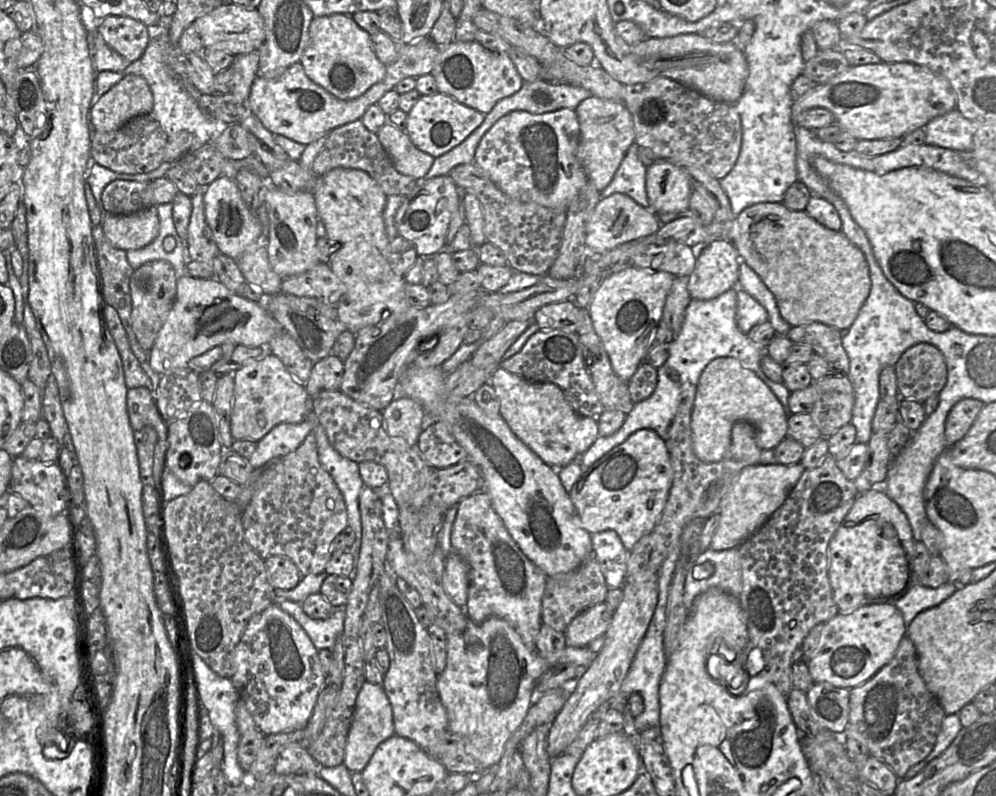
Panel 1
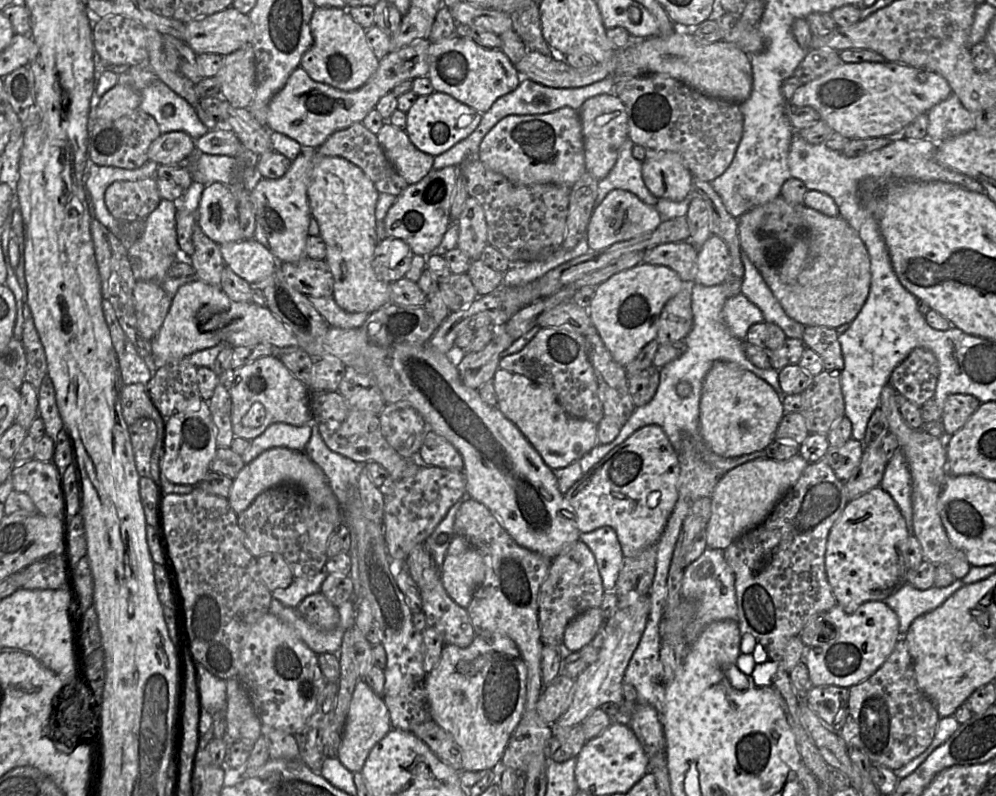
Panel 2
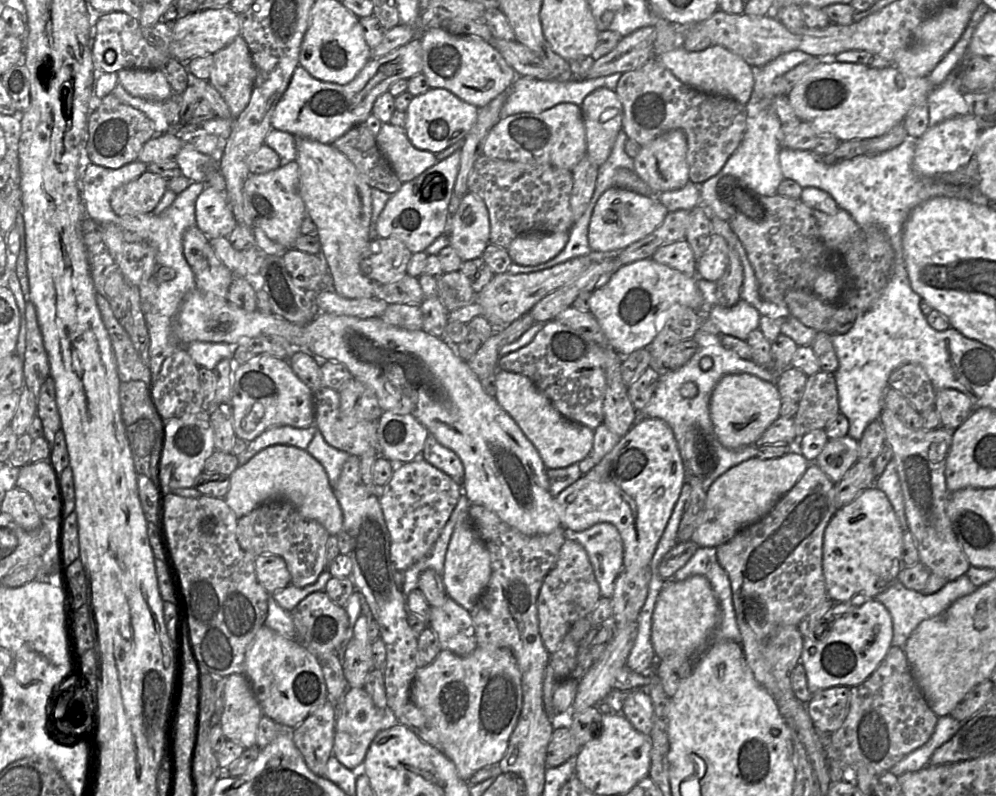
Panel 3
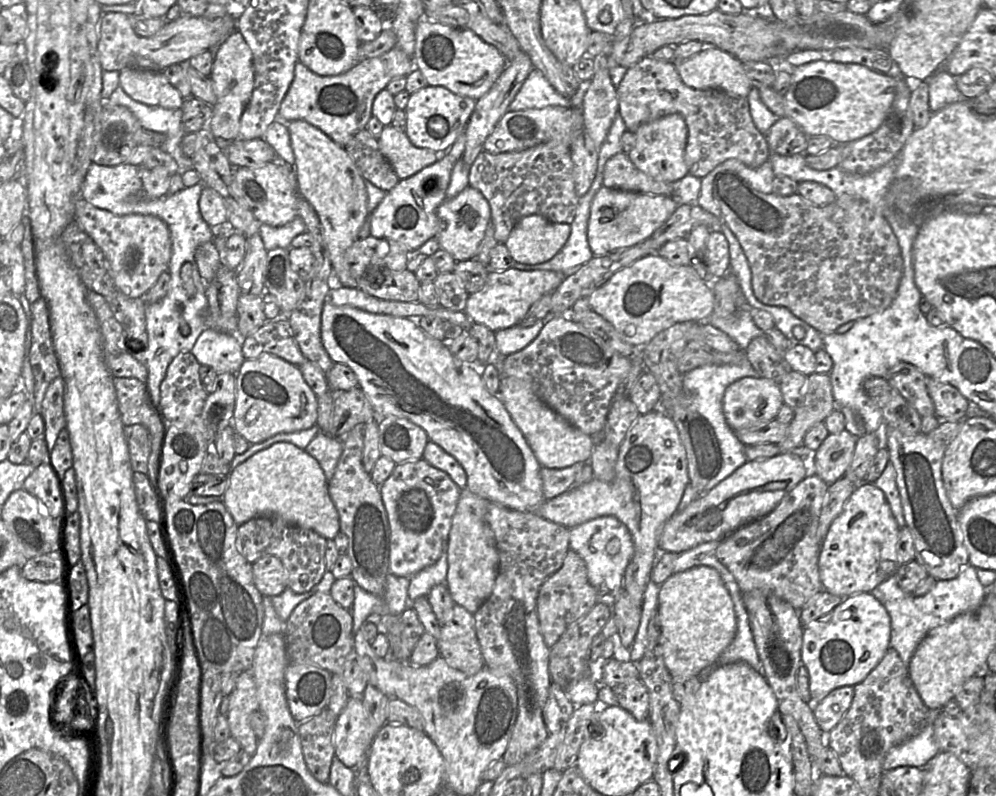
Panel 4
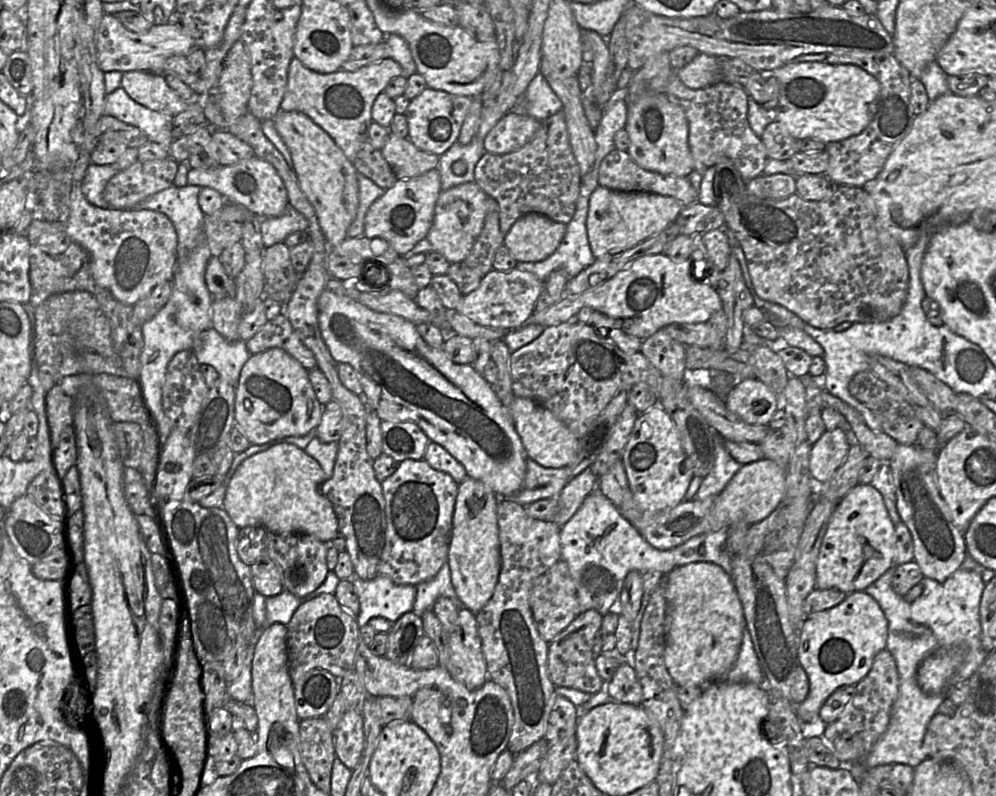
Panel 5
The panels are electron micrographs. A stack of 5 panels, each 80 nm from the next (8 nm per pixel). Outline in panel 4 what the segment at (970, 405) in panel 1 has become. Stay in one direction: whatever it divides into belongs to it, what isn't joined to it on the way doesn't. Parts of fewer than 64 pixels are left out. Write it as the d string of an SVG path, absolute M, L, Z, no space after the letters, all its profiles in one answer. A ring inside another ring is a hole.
M926 377L928 393L941 421L961 422L966 418L969 401L954 386Z

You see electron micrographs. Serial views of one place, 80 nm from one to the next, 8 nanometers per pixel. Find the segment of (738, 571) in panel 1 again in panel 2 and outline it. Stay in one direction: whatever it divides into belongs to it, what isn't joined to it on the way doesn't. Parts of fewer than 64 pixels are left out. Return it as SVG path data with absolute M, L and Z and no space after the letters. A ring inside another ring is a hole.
M707 547L696 560L685 568L682 577L682 596L694 608L693 618L684 630L689 647L712 622L728 619L738 621L735 576L725 560L724 549Z

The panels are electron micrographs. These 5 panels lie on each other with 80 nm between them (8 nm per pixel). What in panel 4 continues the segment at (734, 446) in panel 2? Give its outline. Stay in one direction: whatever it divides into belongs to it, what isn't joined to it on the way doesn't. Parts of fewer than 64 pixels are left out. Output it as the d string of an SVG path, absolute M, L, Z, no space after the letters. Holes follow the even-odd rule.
M743 377L725 390L723 414L734 431L760 429L774 420L783 397L778 384L765 378Z

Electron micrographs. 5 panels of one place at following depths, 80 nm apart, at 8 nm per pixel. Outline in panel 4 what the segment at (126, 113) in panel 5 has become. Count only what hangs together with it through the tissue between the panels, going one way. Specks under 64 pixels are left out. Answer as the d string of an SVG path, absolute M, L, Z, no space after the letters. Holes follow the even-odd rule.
M120 85L104 104L125 106L135 115L142 128L165 133L167 139L159 148L176 161L177 173L183 174L194 169L191 157L186 156L181 149L185 134L181 124L182 108L168 109L146 105L132 99Z

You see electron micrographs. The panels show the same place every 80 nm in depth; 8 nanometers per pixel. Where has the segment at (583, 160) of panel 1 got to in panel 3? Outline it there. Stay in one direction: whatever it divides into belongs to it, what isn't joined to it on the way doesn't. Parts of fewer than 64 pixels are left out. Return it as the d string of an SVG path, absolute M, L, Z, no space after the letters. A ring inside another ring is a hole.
M602 87L585 97L581 105L588 157L602 165L623 130L623 105L615 90Z

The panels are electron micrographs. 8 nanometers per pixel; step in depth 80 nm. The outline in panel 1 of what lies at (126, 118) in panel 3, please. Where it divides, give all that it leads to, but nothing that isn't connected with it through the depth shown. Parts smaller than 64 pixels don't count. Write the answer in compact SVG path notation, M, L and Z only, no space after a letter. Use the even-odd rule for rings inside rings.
M152 114L138 115L121 128L110 132L92 130L91 158L99 165L124 174L148 173L164 162L168 136Z

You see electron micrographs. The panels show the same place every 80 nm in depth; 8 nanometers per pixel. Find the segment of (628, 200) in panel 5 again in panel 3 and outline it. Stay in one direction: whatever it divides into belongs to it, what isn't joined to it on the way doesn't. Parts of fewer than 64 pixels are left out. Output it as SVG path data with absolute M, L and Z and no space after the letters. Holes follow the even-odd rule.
M619 187L607 189L598 199L588 229L588 243L592 251L621 251L651 234L665 219L668 209L657 195L642 195Z

